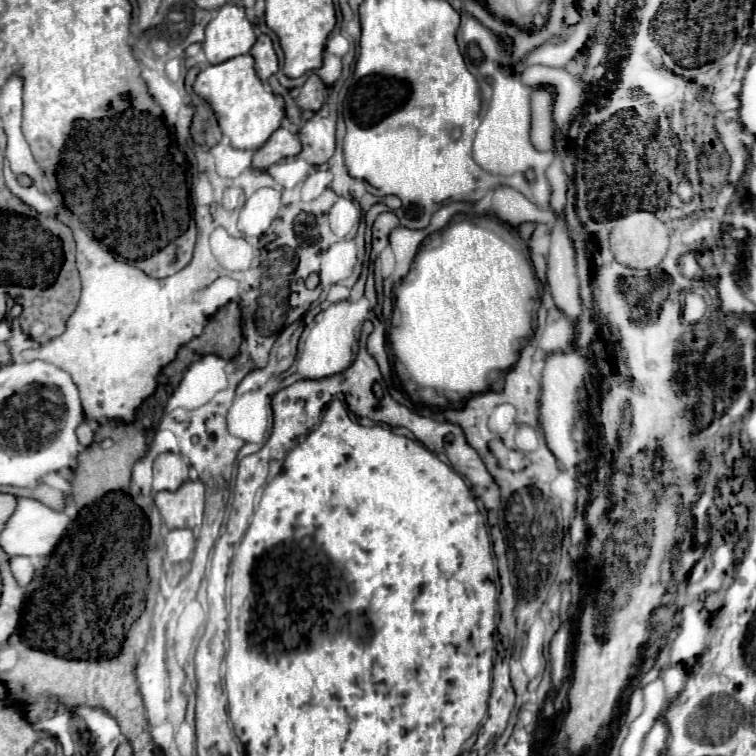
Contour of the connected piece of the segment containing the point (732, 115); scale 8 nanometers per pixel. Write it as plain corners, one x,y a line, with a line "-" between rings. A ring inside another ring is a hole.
730,111
730,113
720,113
716,117
716,121
732,121
732,127
730,125
722,125
720,127
720,139
724,141
724,147
726,147
726,153
730,155
730,161
732,161
732,167
730,167
730,175
742,175
744,169
746,169
746,161
748,161
748,151
742,143
742,133
744,133
744,127
740,123
740,117
738,117
738,111

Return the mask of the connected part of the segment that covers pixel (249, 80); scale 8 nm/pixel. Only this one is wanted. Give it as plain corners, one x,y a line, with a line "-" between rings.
238,55
234,59
204,67
194,81
194,91
202,99
210,101
210,105
218,113
218,121
222,121
222,133
236,149
262,147
266,139
282,125
284,103
258,79
252,55

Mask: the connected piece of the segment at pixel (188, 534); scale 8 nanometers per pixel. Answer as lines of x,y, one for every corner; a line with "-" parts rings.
170,529
166,535
166,557
172,563
182,563
190,559
194,551
194,533
192,529

